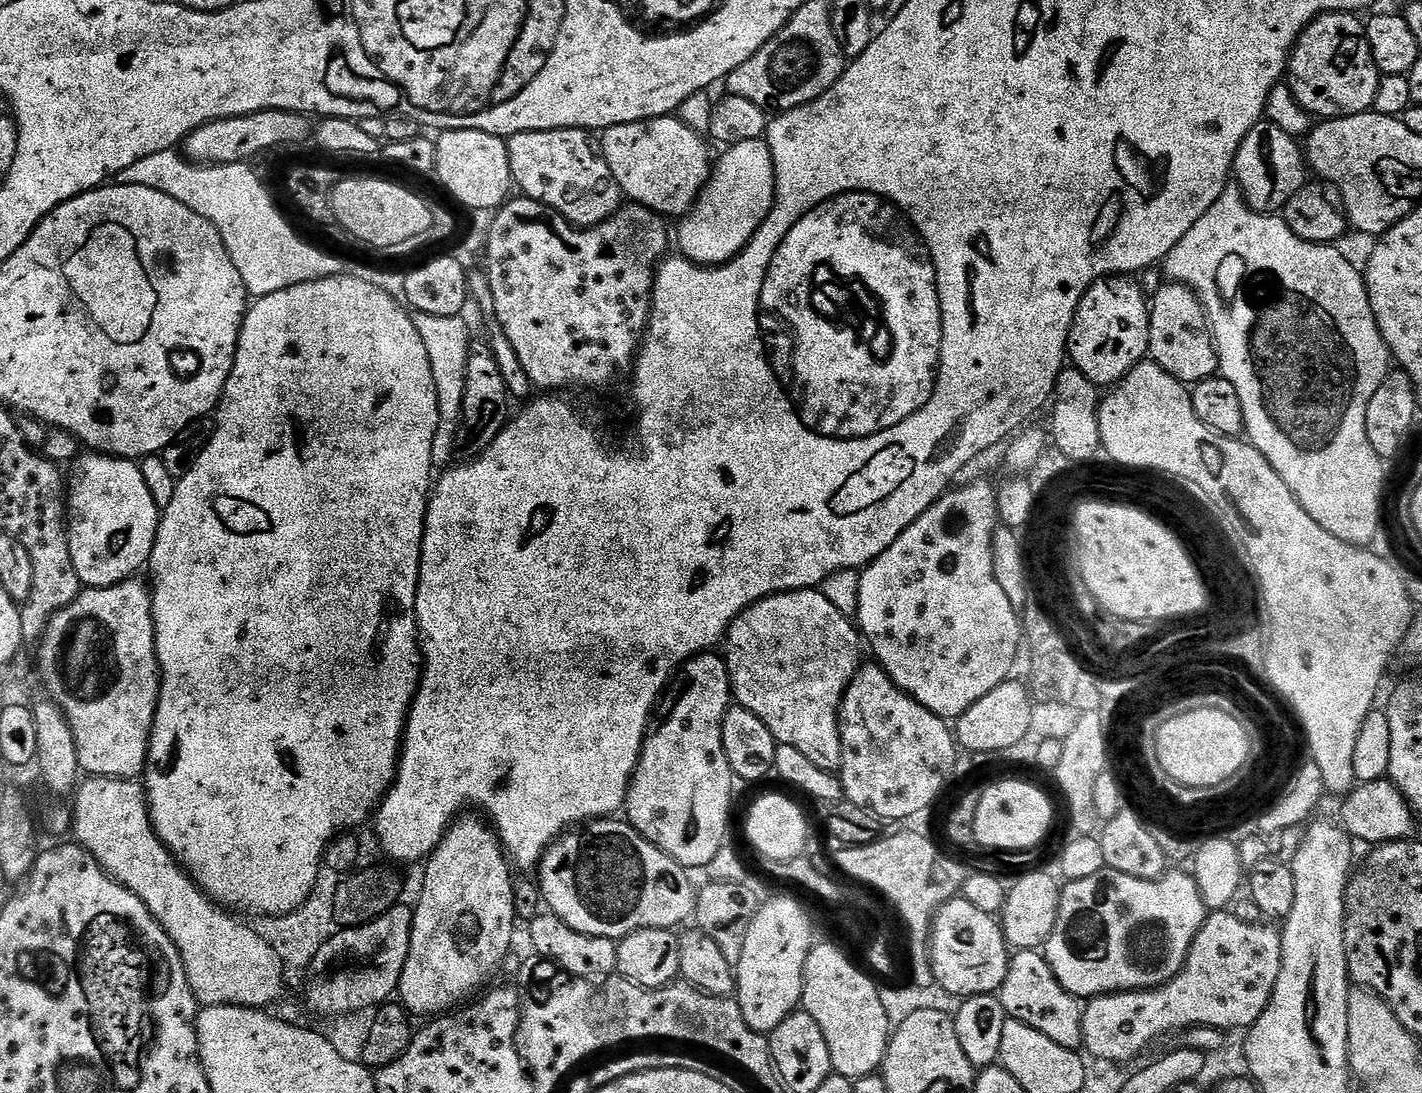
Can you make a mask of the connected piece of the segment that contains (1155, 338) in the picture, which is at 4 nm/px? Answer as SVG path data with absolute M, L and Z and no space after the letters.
M1175 282L1167 285L1169 288L1160 288L1156 297L1150 300L1150 342L1148 343L1148 356L1168 376L1185 386L1195 386L1203 380L1211 380L1217 375L1216 347L1212 344L1212 336L1208 333L1207 323L1198 307L1198 301L1191 291L1183 284Z

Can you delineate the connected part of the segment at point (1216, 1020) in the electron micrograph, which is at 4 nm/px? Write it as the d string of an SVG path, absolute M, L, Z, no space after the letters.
M1232 910L1213 911L1205 919L1199 934L1192 939L1184 968L1172 980L1147 992L1114 992L1110 996L1097 996L1087 1001L1083 1009L1083 1051L1089 1057L1124 1066L1127 1065L1127 1060L1138 1059L1155 1040L1160 1040L1171 1032L1180 1034L1190 1027L1212 1027L1221 1030L1251 1028L1252 1023L1266 1010L1282 967L1284 942L1281 933L1267 926L1272 927L1264 922L1238 922L1235 911Z

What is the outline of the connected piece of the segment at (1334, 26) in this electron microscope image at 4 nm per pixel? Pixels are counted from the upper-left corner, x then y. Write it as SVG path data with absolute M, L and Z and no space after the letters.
M1325 12L1296 40L1288 58L1286 83L1309 117L1349 118L1372 108L1382 73L1372 60L1365 29L1356 20L1350 12Z

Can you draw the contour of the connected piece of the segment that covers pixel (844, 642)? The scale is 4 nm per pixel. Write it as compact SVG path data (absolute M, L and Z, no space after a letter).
M803 588L797 592L778 592L751 604L728 627L727 644L728 680L732 683L735 703L763 721L777 744L794 746L794 750L806 754L814 766L833 774L839 773L842 762L840 703L848 683L862 667L862 637L857 625L838 610L823 591Z

